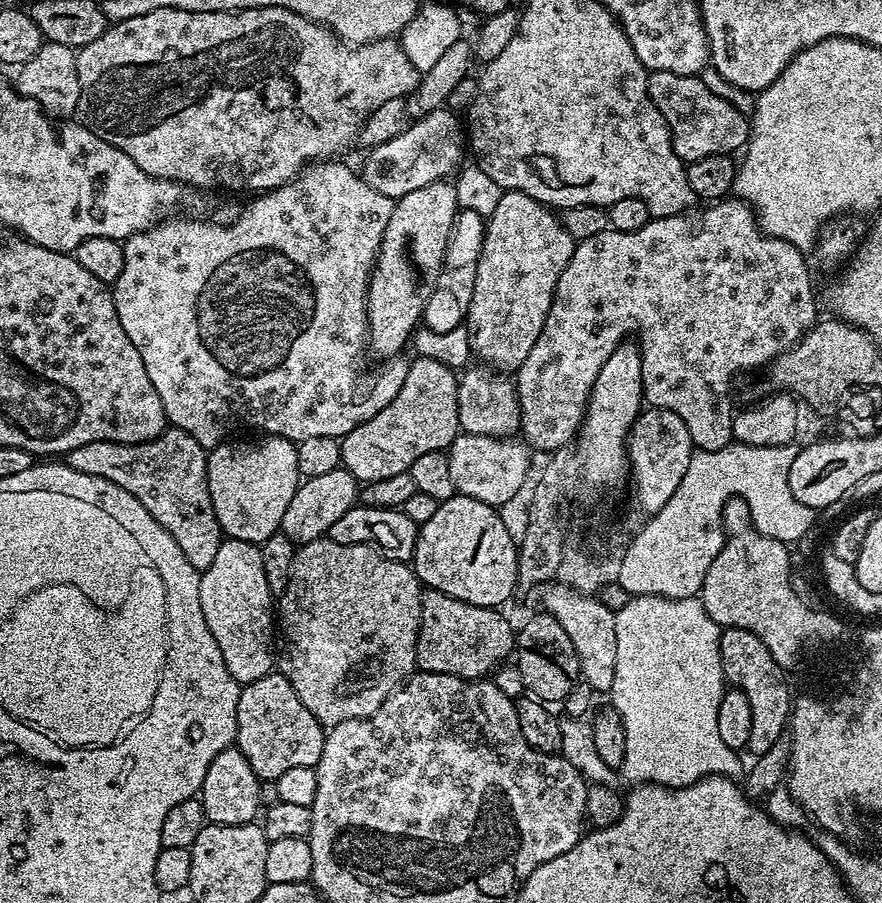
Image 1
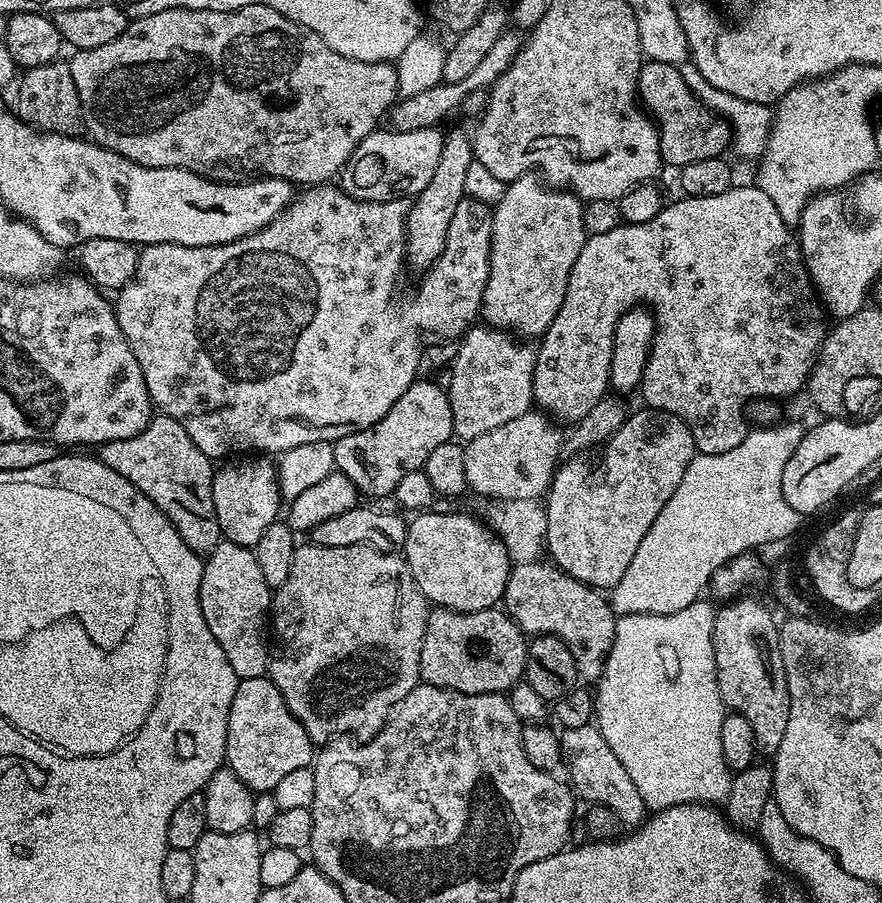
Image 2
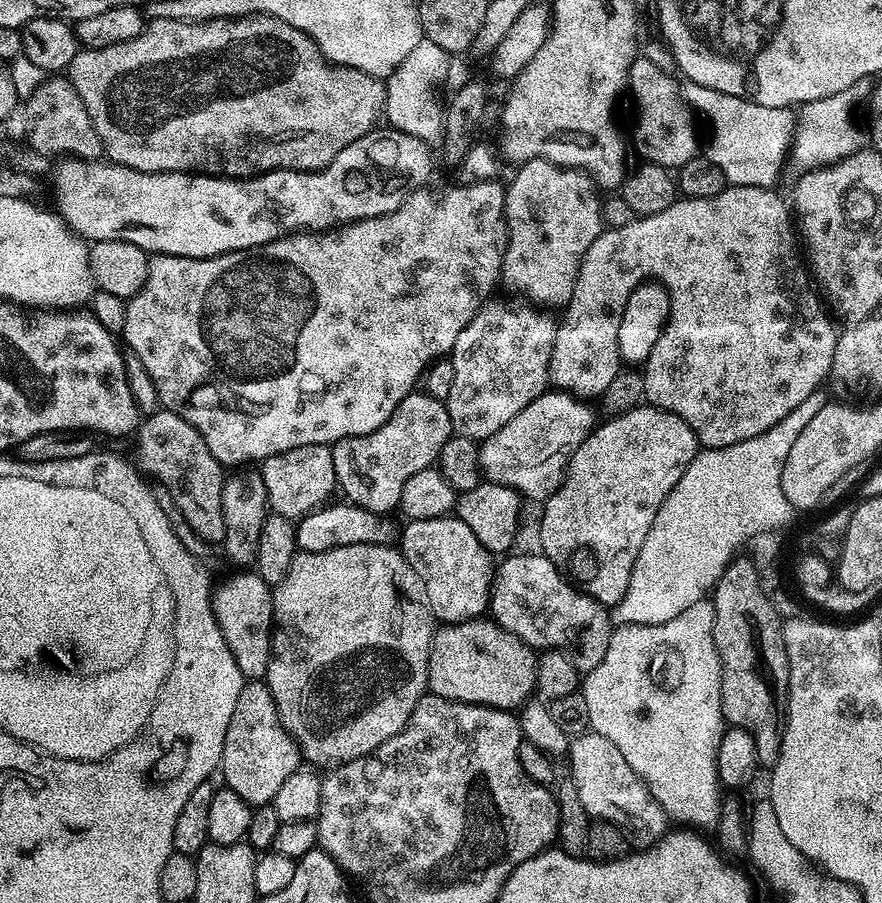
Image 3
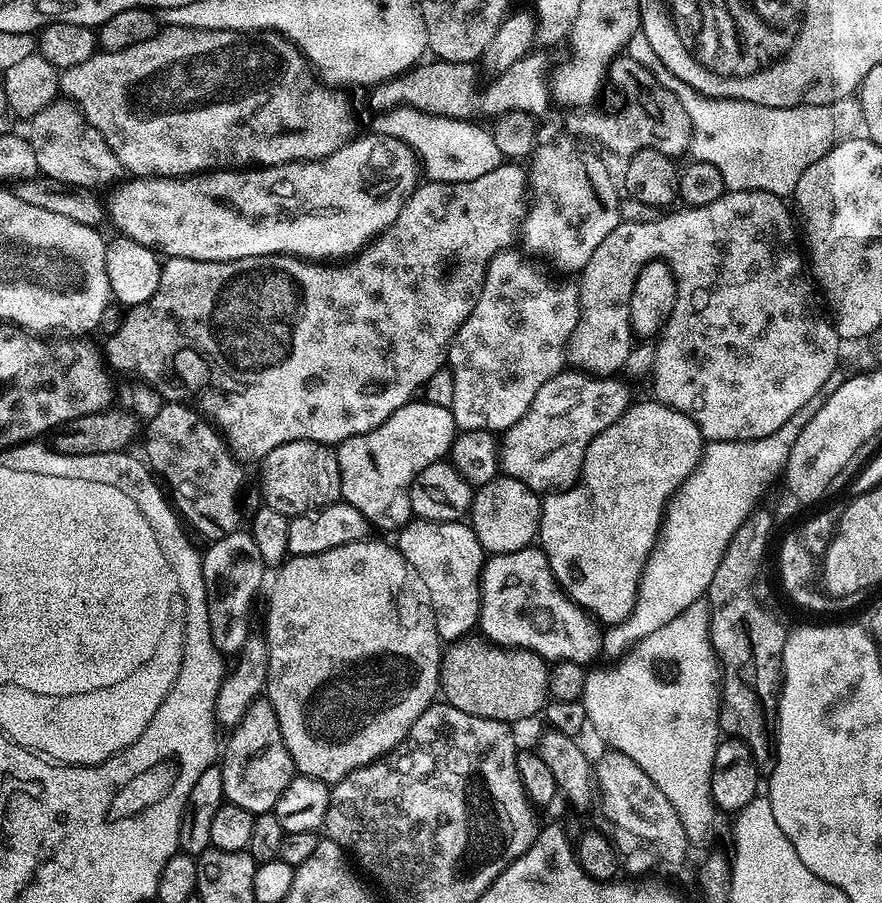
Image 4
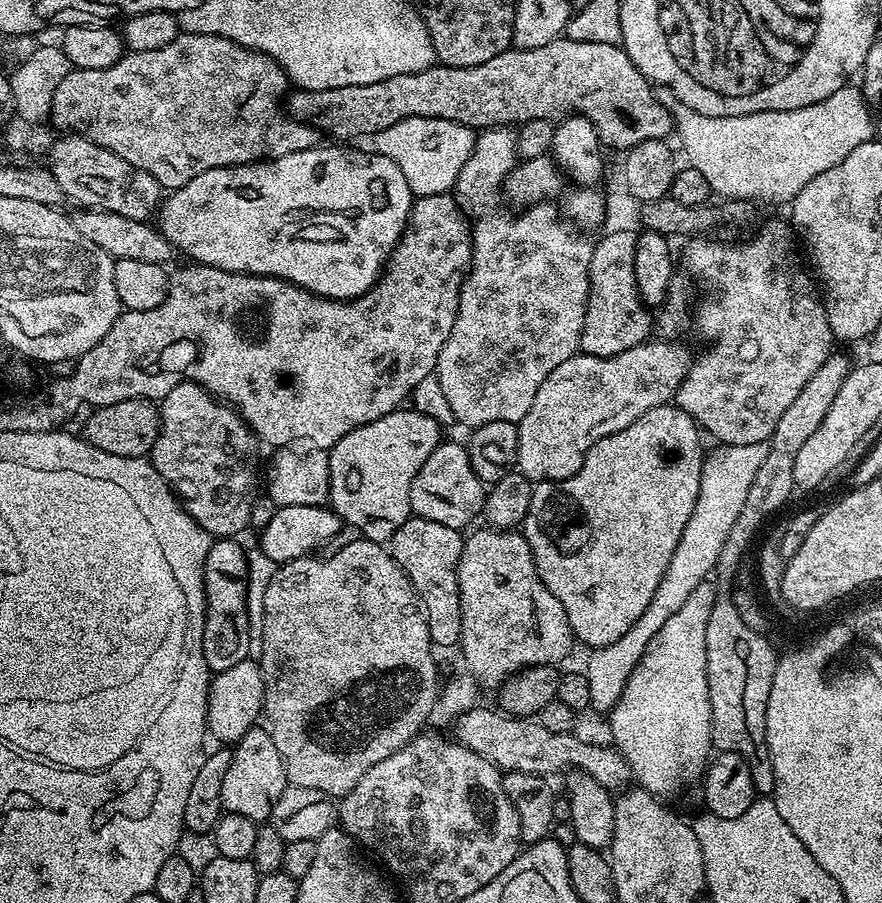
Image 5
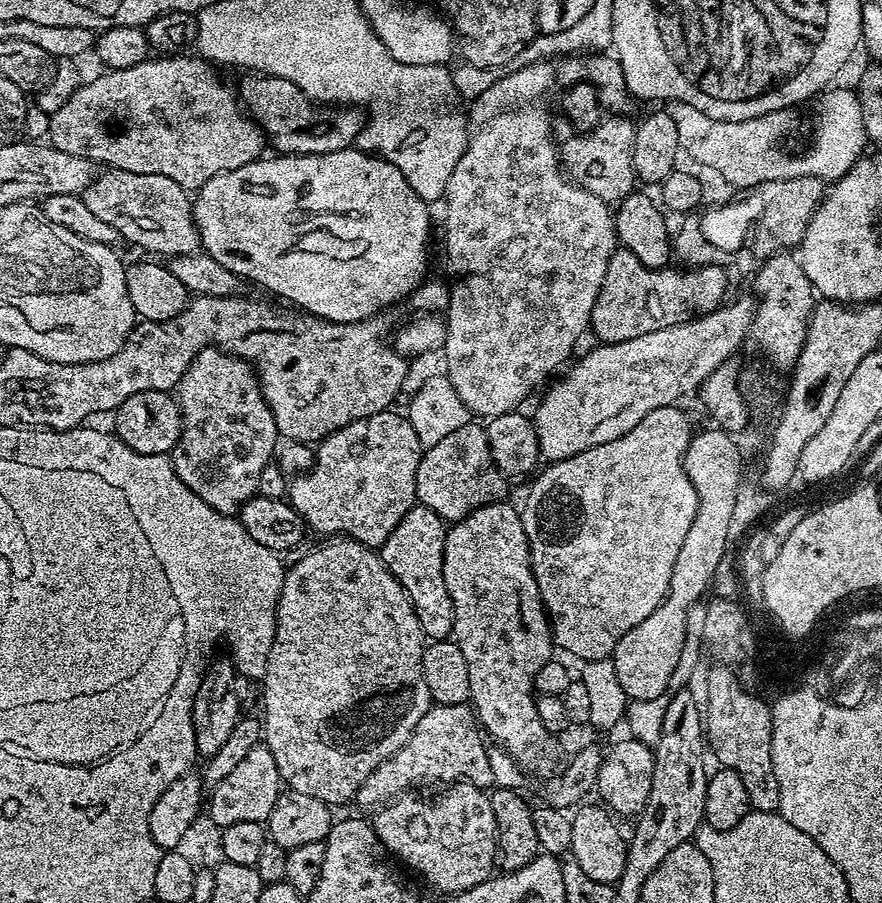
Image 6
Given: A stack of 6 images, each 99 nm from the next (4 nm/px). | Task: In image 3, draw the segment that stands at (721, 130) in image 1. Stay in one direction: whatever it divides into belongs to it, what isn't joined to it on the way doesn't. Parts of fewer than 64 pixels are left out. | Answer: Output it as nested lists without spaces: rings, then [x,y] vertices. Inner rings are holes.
[[[637,55],[628,68],[627,91],[632,91],[636,103],[636,125],[632,128],[630,144],[649,164],[660,164],[669,170],[678,170],[698,155],[696,148],[696,120],[692,108],[681,96],[681,85],[672,81],[669,73],[663,72],[648,61],[644,55]]]

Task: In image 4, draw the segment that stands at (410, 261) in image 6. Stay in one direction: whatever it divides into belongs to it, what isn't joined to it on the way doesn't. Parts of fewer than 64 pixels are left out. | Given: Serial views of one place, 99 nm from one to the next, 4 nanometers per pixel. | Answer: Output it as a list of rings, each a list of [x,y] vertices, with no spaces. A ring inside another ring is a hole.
[[[380,138],[370,140],[353,139],[346,146],[334,150],[321,160],[295,160],[293,164],[269,164],[267,166],[252,166],[247,170],[213,170],[202,172],[195,176],[149,176],[147,178],[134,178],[130,184],[124,185],[110,200],[110,218],[122,228],[123,235],[129,236],[134,242],[153,250],[159,250],[165,257],[194,258],[206,262],[230,262],[238,258],[251,256],[293,256],[307,262],[340,262],[343,256],[352,258],[361,250],[368,247],[380,233],[388,229],[398,218],[408,193],[417,187],[416,172],[418,176],[418,160],[411,149],[399,142],[388,143]]]

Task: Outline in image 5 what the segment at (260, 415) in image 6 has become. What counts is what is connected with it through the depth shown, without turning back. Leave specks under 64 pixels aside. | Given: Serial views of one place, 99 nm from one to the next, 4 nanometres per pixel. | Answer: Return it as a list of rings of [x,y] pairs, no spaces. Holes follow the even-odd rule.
[[[183,380],[170,394],[159,401],[160,433],[154,442],[150,459],[154,470],[186,505],[188,513],[214,538],[236,538],[239,532],[252,523],[252,507],[258,495],[256,468],[252,459],[256,456],[258,438],[235,408],[212,396],[193,380]]]

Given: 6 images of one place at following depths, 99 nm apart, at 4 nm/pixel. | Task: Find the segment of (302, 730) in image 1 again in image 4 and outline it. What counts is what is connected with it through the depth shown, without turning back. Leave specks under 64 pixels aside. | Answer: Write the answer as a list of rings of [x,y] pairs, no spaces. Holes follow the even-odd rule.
[[[267,698],[255,700],[229,736],[232,737],[225,748],[223,745],[222,759],[218,764],[222,770],[225,801],[242,806],[242,810],[250,810],[253,814],[273,811],[282,790],[290,786],[297,771],[290,750],[286,750],[286,742],[282,742],[282,730],[271,702]]]

